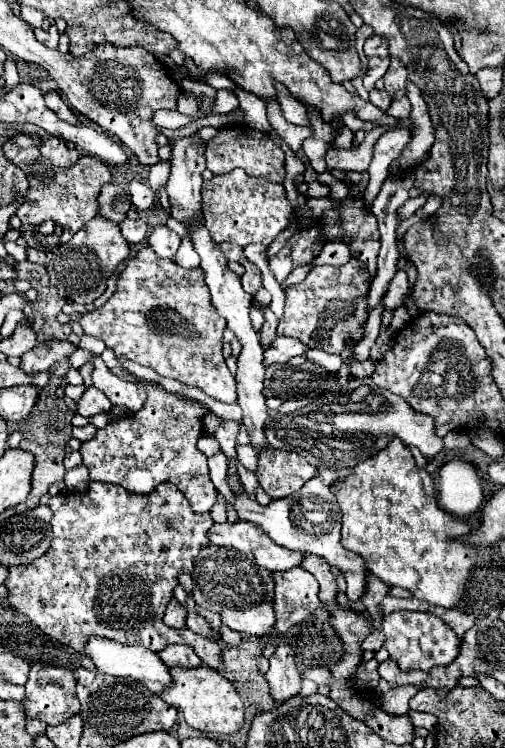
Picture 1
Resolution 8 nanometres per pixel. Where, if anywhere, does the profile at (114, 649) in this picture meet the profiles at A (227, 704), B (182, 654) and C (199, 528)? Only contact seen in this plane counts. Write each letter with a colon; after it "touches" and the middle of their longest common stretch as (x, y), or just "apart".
A: touches (169, 681)
B: touches (161, 660)
C: touches (118, 643)

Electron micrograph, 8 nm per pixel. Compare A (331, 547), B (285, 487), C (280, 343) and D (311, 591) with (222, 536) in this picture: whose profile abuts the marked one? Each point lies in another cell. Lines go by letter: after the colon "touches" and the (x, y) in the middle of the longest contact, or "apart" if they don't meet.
A: touches (269, 536)
B: apart
C: apart
D: touches (286, 569)

